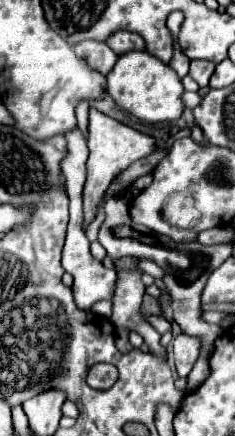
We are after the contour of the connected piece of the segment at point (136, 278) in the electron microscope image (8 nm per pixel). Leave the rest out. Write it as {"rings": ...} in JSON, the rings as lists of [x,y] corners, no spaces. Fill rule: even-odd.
{"rings":[[[133,258],[117,260],[115,266],[121,272],[119,272],[119,284],[113,296],[113,314],[109,318],[111,324],[115,328],[125,328],[141,334],[145,344],[149,344],[151,352],[165,356],[165,348],[159,344],[161,336],[155,332],[153,326],[149,326],[147,320],[143,320],[143,314],[141,314],[141,300],[145,292],[145,284],[141,282],[141,272],[135,268]]]}

